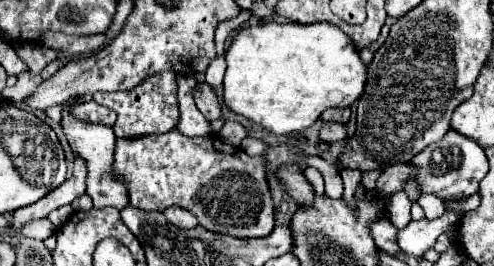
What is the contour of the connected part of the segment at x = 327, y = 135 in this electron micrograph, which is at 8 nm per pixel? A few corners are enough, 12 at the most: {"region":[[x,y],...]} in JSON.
{"region":[[324,122],[320,138],[324,142],[346,140],[342,122]]}

